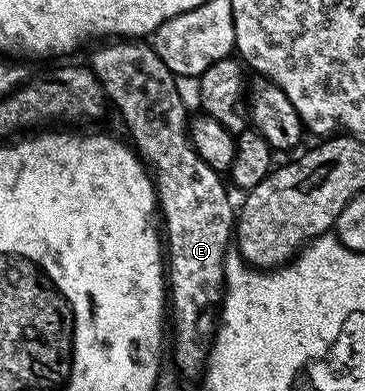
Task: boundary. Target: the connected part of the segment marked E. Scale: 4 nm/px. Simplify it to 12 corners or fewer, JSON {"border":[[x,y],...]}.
{"border":[[153,45],[88,59],[152,171],[174,362],[206,365],[236,206]]}

